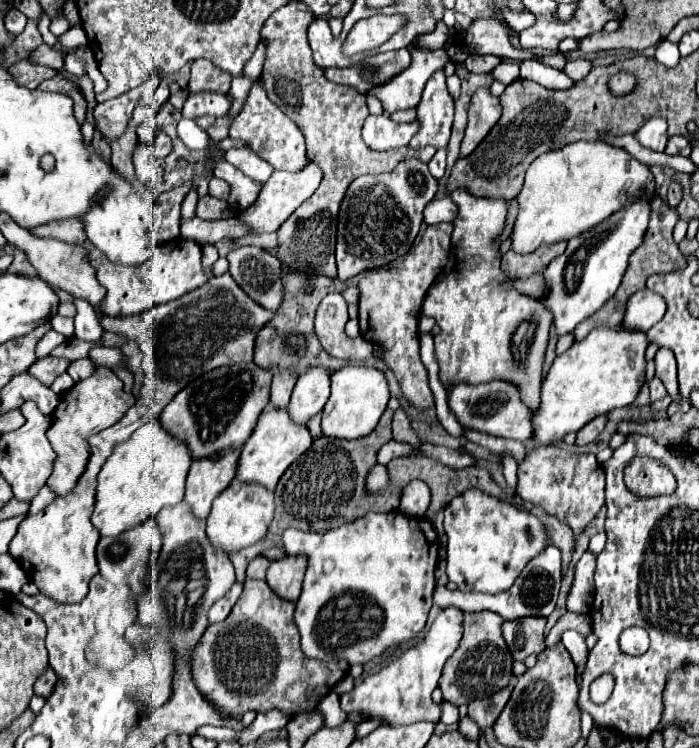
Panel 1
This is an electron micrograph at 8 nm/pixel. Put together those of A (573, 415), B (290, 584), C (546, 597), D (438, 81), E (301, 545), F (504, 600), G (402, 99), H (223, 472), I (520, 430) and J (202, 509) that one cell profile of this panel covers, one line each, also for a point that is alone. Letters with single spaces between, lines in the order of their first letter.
A
B
C F
D
E
G
H J
I

